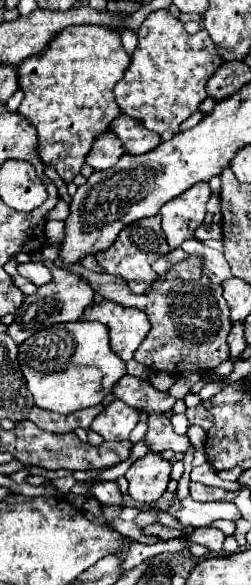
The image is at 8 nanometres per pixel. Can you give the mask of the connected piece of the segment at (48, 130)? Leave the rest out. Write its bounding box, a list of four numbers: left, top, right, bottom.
[18,26,130,184]

